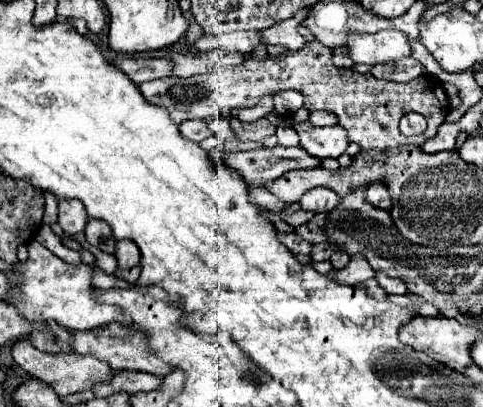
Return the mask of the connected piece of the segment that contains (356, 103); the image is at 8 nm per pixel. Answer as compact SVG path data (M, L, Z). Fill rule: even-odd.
M305 43L301 51L287 51L281 57L267 57L263 63L257 63L247 55L245 63L227 67L223 71L211 71L205 75L193 75L189 79L181 77L163 77L139 85L141 95L153 105L165 107L175 123L187 119L211 119L219 113L231 113L231 109L243 109L257 105L257 99L267 91L277 93L281 89L297 89L305 97L305 107L309 111L327 109L339 115L339 125L347 129L349 141L357 143L361 149L391 149L407 143L423 145L427 139L435 137L437 127L445 121L447 115L447 95L437 79L431 75L413 79L409 83L395 83L375 79L371 73L357 73L353 69L337 69L331 61L331 49L321 43ZM409 113L421 113L429 127L421 135L401 139L399 119Z

